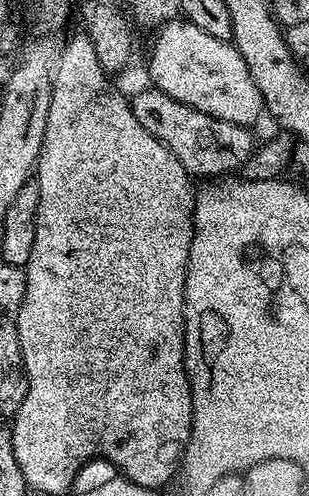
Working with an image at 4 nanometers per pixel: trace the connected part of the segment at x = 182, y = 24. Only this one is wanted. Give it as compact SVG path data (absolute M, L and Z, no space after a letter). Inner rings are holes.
M181 17L163 23L155 35L158 36L150 51L150 79L157 90L192 109L200 109L200 113L235 123L237 127L250 127L264 115L260 89L233 42L208 37L204 29L196 29L196 25Z

